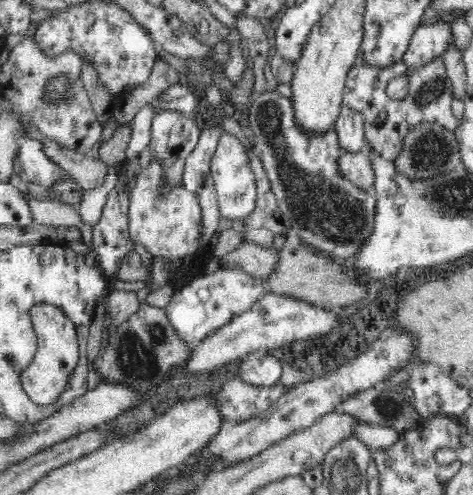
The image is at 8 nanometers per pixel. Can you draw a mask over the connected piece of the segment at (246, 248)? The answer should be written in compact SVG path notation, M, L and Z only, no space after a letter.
M241 243L234 251L221 256L220 266L239 267L243 271L262 279L278 268L280 251L274 248L264 248L255 243Z

